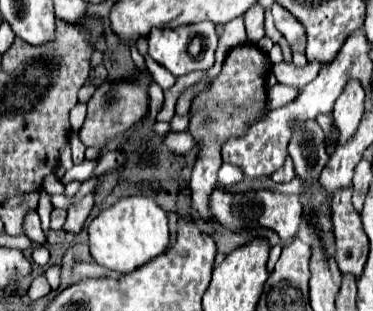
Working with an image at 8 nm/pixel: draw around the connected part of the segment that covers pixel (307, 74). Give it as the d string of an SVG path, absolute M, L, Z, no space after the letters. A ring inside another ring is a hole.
M283 61L281 64L273 66L271 72L275 74L279 84L303 88L305 84L309 84L319 74L319 64L307 64L303 68L295 68L293 64L285 64L285 61Z

